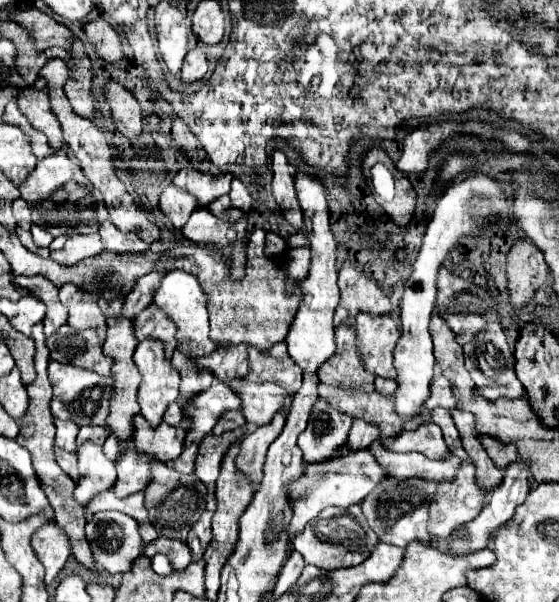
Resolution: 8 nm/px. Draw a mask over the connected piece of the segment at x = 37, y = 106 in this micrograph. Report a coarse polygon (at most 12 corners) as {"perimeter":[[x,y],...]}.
{"perimeter":[[38,77],[18,89],[18,109],[48,137],[52,149],[64,145],[50,109],[46,81]]}

